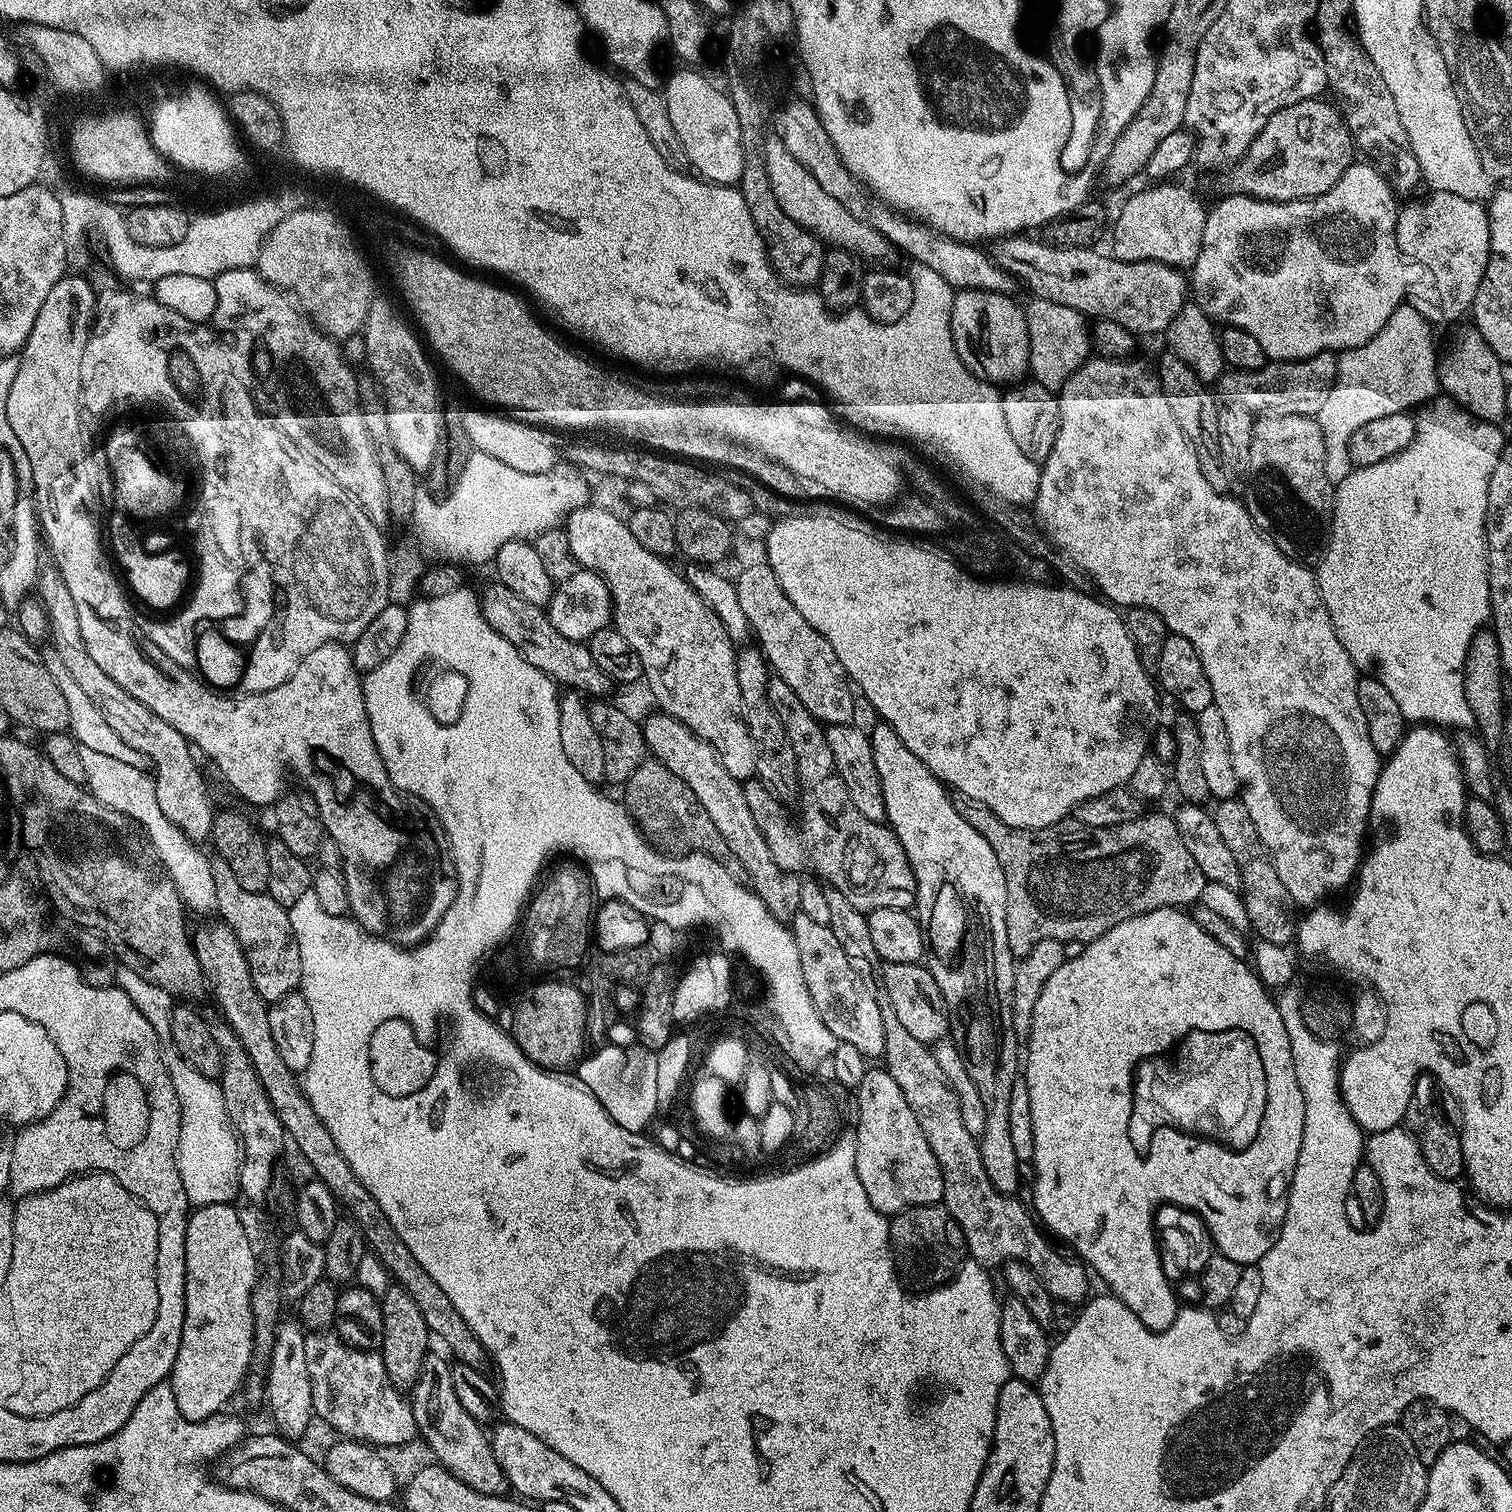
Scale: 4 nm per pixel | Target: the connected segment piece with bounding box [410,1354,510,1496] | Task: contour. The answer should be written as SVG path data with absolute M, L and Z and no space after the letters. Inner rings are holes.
M429 1354L424 1357L424 1365L410 1392L410 1403L419 1439L428 1443L433 1452L435 1463L454 1474L466 1486L487 1496L502 1496L509 1491L510 1485L498 1458L494 1458L491 1439L482 1429L481 1421L470 1418L454 1394L452 1364L442 1357Z

